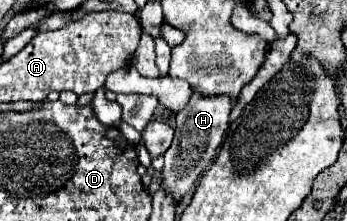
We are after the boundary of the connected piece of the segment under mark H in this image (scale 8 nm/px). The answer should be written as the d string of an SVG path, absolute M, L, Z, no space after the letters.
M193 91L189 105L175 115L175 139L167 153L163 155L165 165L161 171L161 189L173 197L175 205L179 205L183 197L195 187L197 179L207 171L213 157L217 155L217 149L229 127L229 113L231 113L229 97L225 95L203 97L201 93Z

